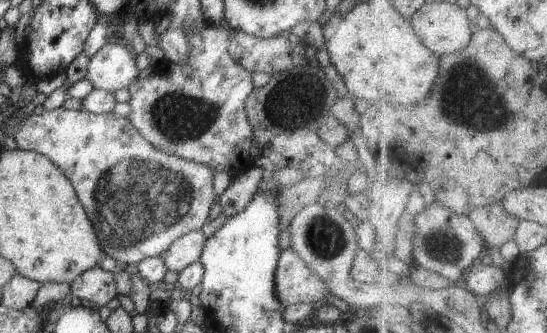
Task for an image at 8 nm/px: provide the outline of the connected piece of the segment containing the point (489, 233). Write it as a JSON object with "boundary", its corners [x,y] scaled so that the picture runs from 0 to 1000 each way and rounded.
{"boundary":[[[920,610],[878,622],[861,637],[881,703],[890,718],[892,739],[921,739],[932,721],[943,724],[945,691],[954,658],[934,646]]]}

